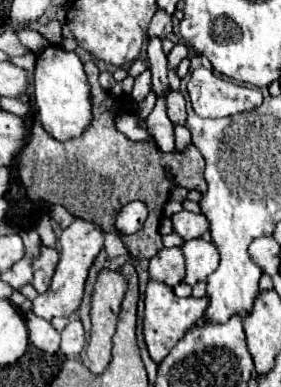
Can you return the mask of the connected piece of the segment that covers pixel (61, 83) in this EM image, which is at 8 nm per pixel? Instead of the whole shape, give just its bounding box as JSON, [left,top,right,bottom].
[34,46,92,140]

